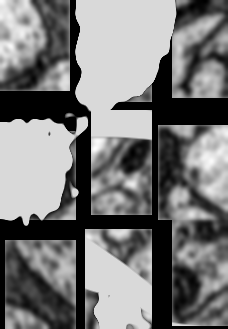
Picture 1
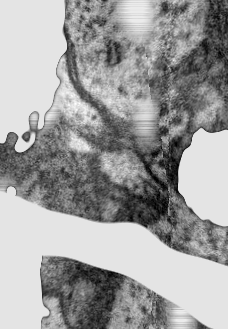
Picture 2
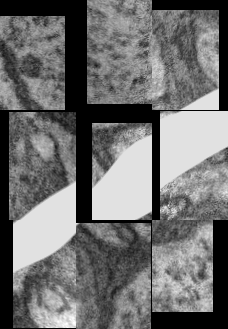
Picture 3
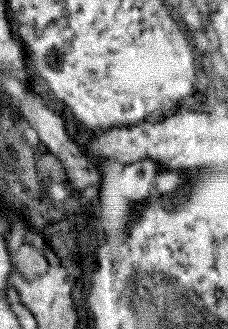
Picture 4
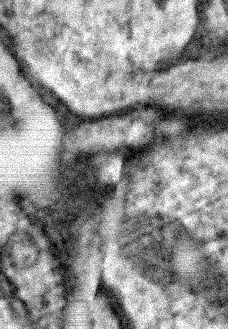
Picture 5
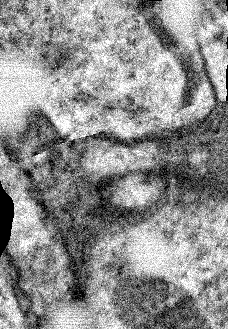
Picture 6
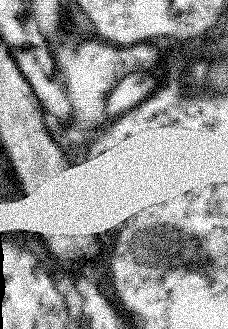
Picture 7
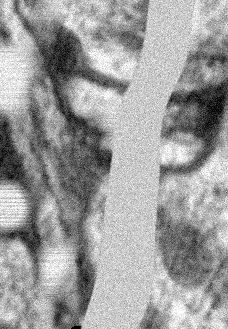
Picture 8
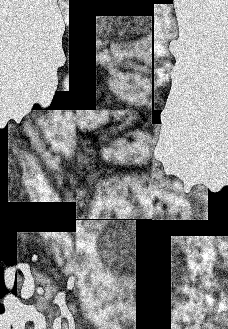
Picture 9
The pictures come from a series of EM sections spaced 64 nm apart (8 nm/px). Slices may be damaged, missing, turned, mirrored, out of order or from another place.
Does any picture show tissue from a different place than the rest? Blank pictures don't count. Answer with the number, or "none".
1

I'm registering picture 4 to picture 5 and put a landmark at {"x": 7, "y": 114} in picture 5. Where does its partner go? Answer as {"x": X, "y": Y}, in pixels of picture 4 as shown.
{"x": 17, "y": 123}

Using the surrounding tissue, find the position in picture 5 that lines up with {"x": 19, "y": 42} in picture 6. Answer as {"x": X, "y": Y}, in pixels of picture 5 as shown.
{"x": 14, "y": 15}

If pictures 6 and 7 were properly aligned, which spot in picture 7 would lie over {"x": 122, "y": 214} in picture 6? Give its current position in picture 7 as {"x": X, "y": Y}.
{"x": 122, "y": 115}

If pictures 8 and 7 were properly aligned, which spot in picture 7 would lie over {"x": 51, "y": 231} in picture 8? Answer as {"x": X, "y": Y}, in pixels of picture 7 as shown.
{"x": 69, "y": 265}

